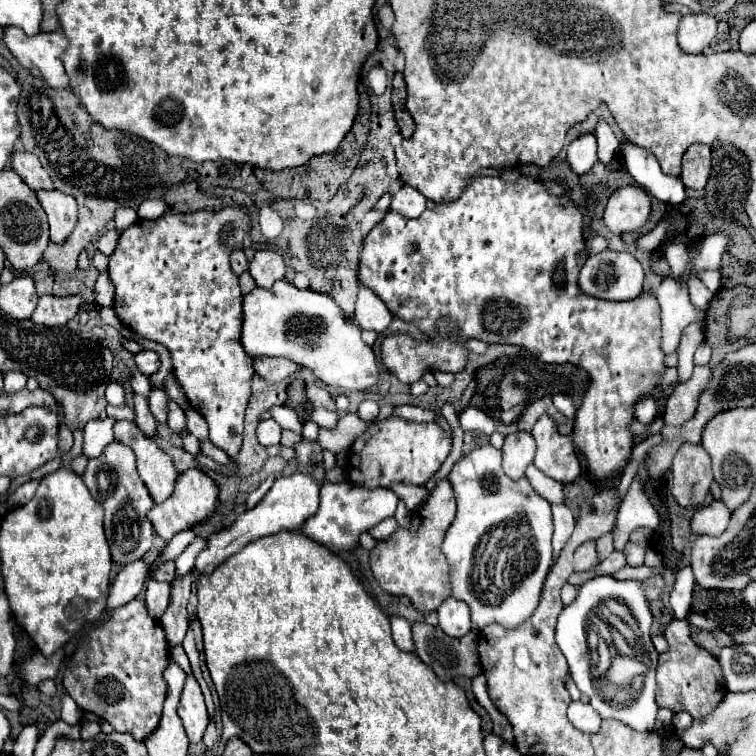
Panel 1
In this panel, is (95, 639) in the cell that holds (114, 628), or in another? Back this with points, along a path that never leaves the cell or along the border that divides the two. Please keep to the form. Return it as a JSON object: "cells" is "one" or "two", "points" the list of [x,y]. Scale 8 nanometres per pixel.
{"cells":"one","points":[[95,636]]}

